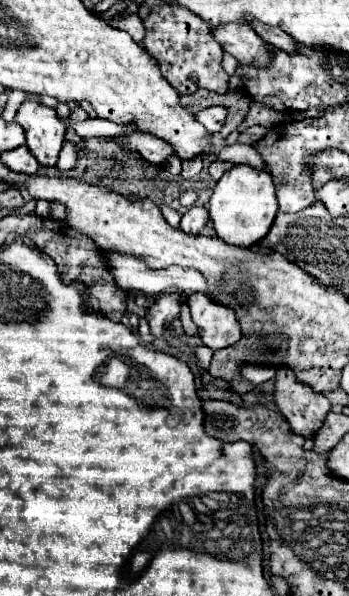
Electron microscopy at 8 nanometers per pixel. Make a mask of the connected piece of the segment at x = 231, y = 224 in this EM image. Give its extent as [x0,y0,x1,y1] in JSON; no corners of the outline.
[210,165,278,247]

